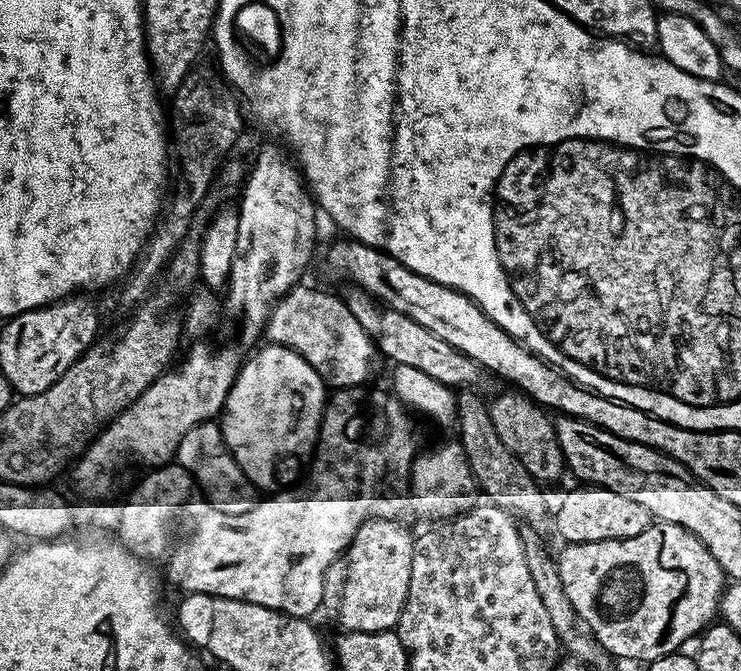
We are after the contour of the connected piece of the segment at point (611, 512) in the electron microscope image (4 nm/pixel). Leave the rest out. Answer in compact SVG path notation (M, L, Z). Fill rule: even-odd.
M576 486L560 500L560 509L555 509L556 532L568 544L585 544L586 542L602 542L603 540L625 540L642 534L654 523L654 518L638 502L625 498L622 494L614 494L614 490L595 486Z

